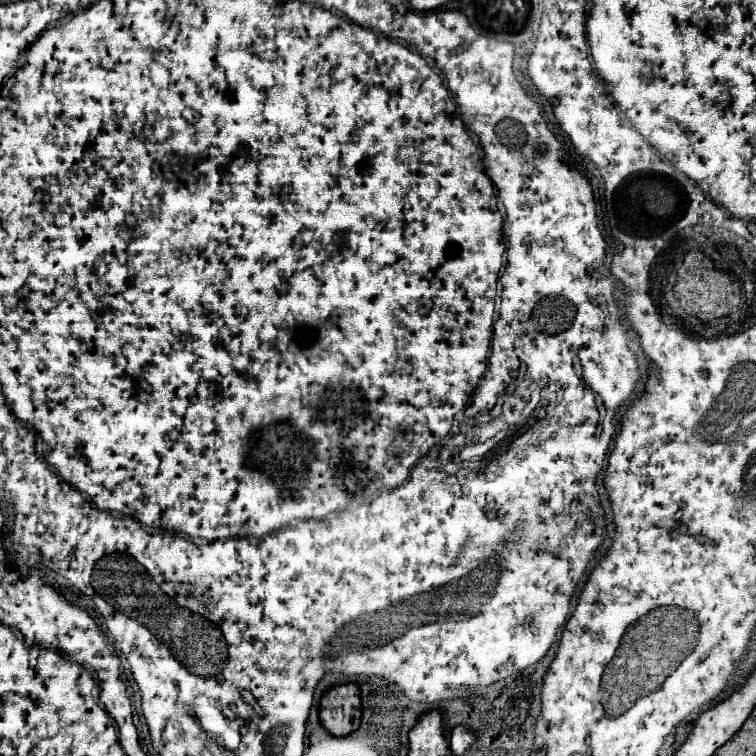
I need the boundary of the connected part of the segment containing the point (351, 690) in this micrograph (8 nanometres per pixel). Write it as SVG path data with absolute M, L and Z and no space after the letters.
M357 684L331 686L319 702L321 724L333 736L347 736L357 730L361 722L361 700Z

